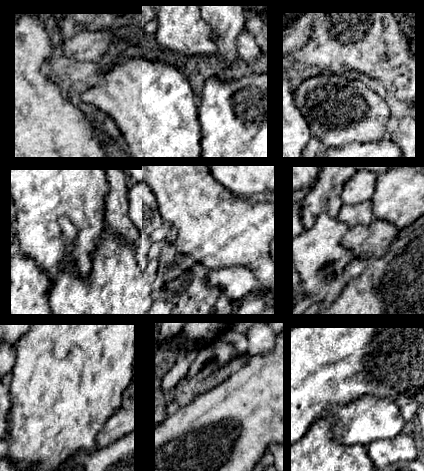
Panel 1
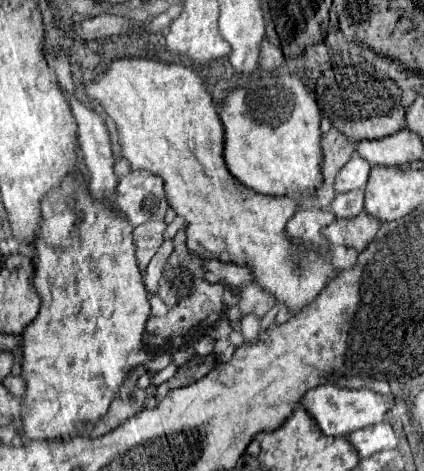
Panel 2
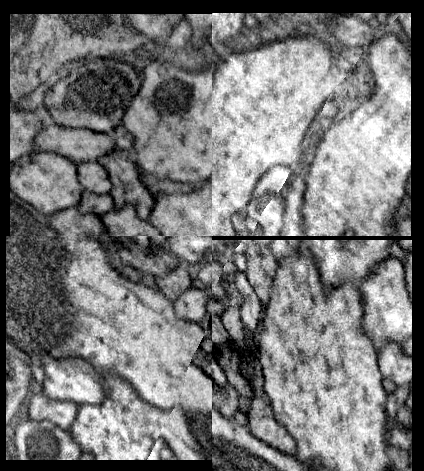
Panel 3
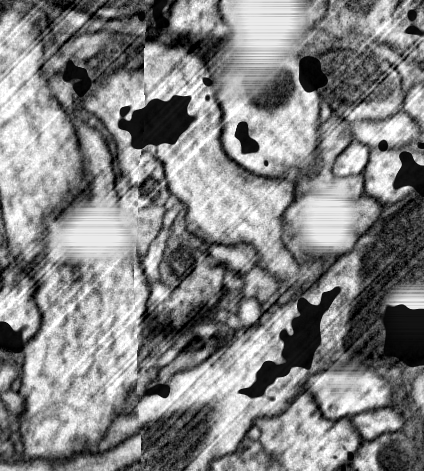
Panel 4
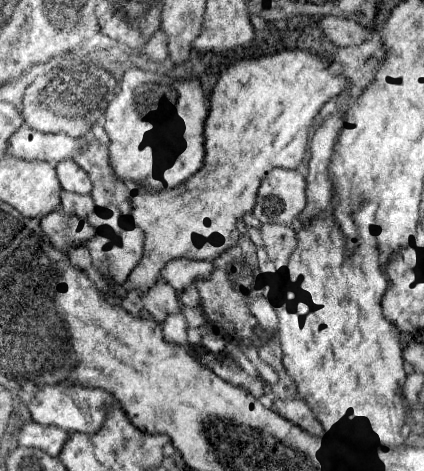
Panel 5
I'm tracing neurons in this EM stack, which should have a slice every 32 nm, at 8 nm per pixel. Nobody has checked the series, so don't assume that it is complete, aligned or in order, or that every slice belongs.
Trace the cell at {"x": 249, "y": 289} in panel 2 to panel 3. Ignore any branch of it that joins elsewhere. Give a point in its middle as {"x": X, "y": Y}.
{"x": 173, "y": 285}

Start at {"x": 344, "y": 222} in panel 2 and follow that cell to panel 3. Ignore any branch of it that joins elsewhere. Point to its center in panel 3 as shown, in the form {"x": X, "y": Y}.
{"x": 78, "y": 230}

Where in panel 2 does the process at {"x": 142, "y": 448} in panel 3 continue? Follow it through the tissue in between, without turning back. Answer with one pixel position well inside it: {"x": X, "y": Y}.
{"x": 308, "y": 466}

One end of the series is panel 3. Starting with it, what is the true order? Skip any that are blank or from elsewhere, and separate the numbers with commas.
3, 1, 5, 4, 2

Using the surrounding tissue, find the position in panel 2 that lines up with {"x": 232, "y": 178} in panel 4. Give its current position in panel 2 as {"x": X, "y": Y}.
{"x": 232, "y": 194}

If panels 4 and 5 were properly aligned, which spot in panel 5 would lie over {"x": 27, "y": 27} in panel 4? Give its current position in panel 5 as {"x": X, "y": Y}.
{"x": 396, "y": 11}

